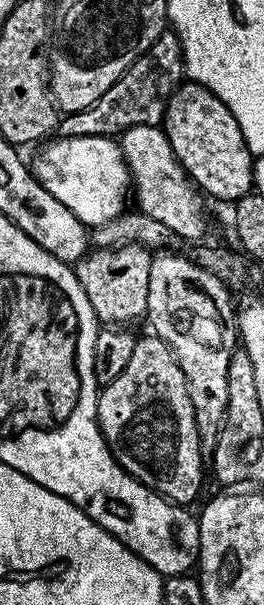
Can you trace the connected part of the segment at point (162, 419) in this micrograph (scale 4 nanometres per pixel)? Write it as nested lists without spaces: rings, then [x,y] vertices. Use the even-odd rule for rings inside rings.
[[[154,333],[136,338],[133,357],[117,381],[99,392],[99,428],[115,460],[141,485],[172,503],[191,505],[203,487],[205,452],[199,445],[189,385],[177,357]]]

